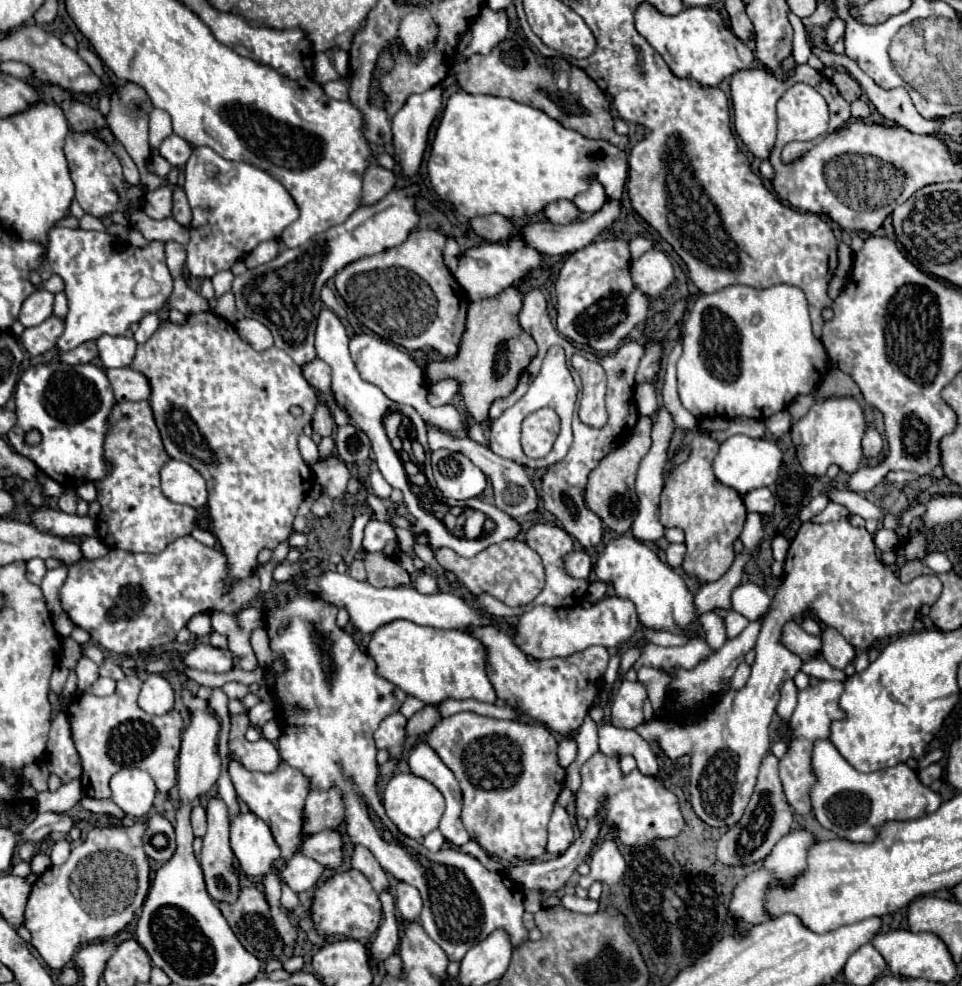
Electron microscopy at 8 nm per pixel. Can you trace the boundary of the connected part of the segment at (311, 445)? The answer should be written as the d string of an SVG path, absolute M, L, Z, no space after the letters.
M301 434L301 436L299 436L299 450L301 450L303 460L305 460L309 466L313 466L313 464L319 460L317 444L315 444L309 436L305 436L305 434Z

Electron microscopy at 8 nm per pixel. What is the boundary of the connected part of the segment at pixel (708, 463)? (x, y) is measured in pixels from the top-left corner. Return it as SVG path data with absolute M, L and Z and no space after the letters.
M689 432L689 442L689 460L673 470L671 478L665 482L665 488L661 492L659 518L665 528L677 526L685 532L685 572L695 576L699 582L715 582L733 564L733 542L739 538L743 530L747 510L743 506L741 496L735 490L723 486L713 474L713 460L719 450L719 444L713 438L695 432Z

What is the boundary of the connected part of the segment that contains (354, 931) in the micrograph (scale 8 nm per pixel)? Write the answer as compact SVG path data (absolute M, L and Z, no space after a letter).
M359 870L335 872L313 896L313 924L319 934L325 936L347 936L353 940L369 940L381 924L381 902L369 880Z

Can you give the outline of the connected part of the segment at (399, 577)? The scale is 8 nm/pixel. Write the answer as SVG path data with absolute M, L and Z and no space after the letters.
M367 552L365 554L365 570L367 570L367 582L371 586L379 588L395 588L395 586L409 586L409 574L389 556L383 552Z

